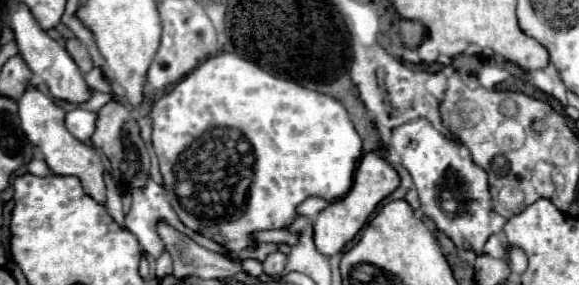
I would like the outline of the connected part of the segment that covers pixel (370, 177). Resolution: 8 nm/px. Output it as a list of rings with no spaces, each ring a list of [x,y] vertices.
[[[365,153],[361,157],[361,161],[359,161],[359,167],[357,167],[357,173],[355,173],[355,181],[353,181],[353,187],[349,189],[349,193],[343,195],[341,199],[333,201],[329,207],[325,207],[317,215],[317,221],[313,225],[313,231],[315,231],[313,239],[315,239],[317,251],[327,255],[327,257],[337,255],[359,233],[359,229],[365,225],[369,215],[375,211],[375,207],[387,195],[391,195],[397,187],[399,187],[397,171],[383,157],[379,157],[375,153]]]

